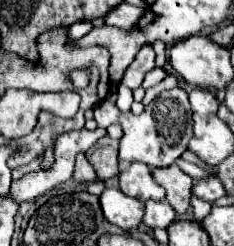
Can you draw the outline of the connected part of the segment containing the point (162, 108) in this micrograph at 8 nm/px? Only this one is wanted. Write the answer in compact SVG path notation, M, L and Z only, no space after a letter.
M180 86L172 88L168 94L158 94L140 116L131 116L131 111L123 113L108 100L94 107L94 119L98 127L106 129L111 124L120 124L124 136L120 138L120 160L124 162L144 162L152 168L170 166L188 148L192 124L190 122L190 102L188 92Z

